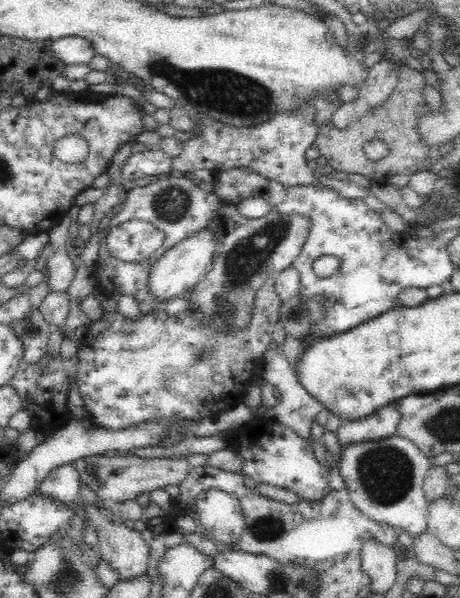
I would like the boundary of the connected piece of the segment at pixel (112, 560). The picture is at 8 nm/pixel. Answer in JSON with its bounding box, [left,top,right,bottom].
[86,506,151,580]

